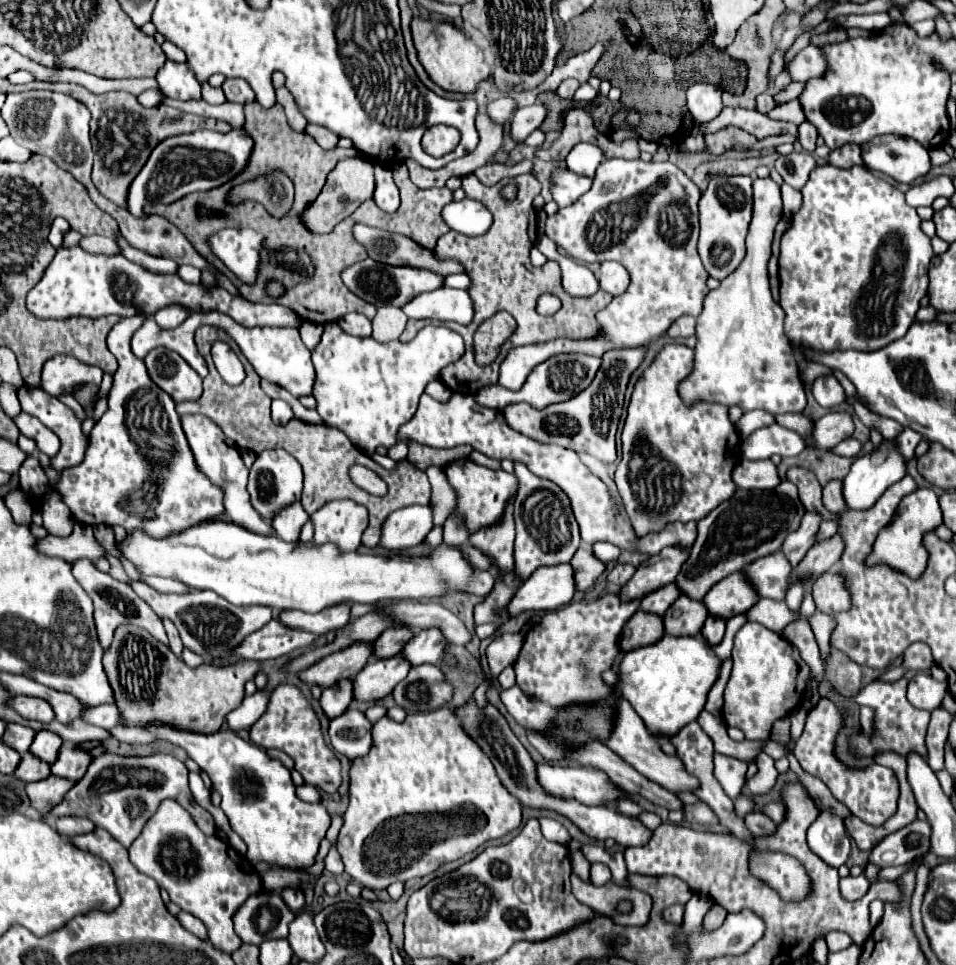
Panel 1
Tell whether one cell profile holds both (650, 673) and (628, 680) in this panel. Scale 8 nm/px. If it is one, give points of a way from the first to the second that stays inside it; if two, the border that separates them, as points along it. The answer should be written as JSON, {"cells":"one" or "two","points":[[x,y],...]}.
{"cells":"one","points":[[639,674]]}

